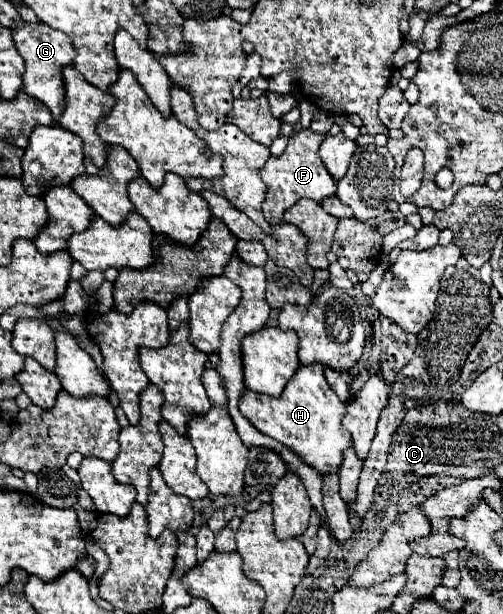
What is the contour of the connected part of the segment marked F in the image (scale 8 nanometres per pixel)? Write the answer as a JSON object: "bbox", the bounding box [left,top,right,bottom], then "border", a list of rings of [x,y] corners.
{"bbox":[259,129,335,221],"border":[[[301,129],[289,137],[287,149],[265,163],[265,167],[259,171],[263,183],[267,185],[265,201],[263,201],[263,213],[267,221],[281,221],[283,213],[293,207],[299,199],[307,197],[313,201],[321,201],[329,195],[335,195],[335,179],[325,169],[323,161],[317,155],[317,149],[321,145],[321,135],[313,133],[311,129]]]}

